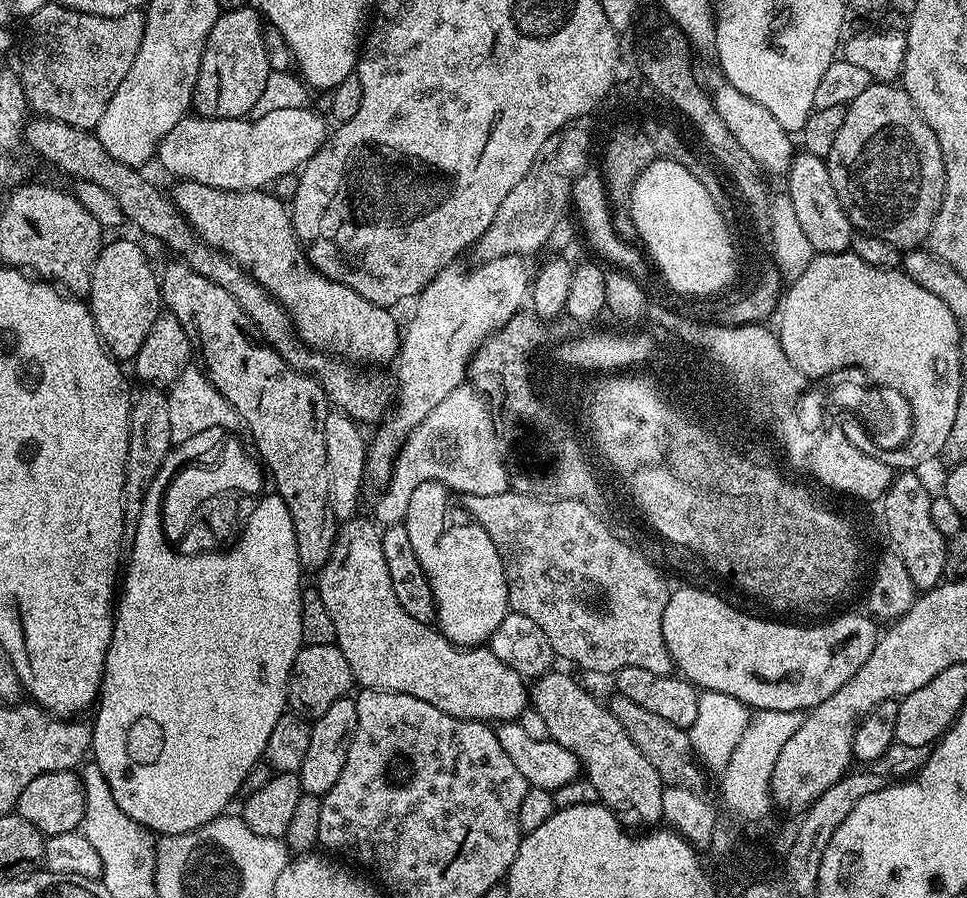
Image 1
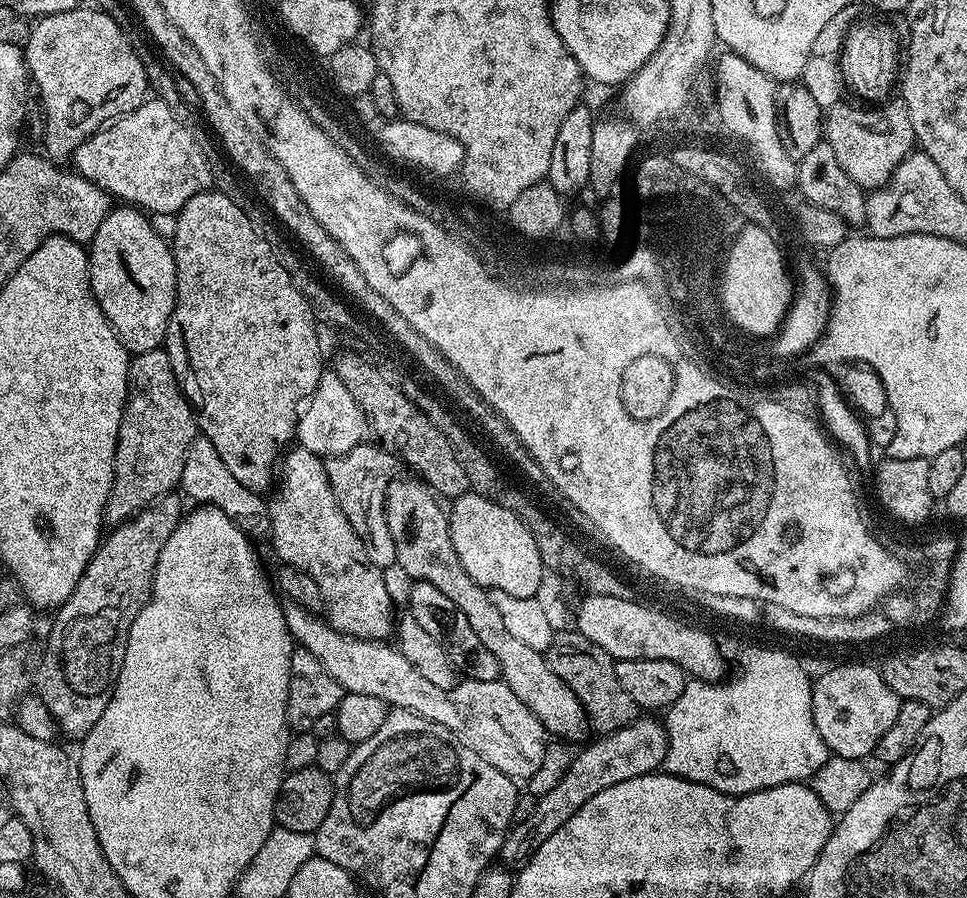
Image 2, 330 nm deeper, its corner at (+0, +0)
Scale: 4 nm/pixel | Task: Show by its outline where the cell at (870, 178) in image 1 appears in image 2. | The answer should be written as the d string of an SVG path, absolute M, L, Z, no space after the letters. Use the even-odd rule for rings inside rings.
M847 102L831 105L824 118L824 140L834 146L842 170L846 170L860 188L875 190L883 188L892 179L894 170L914 151L916 135L903 102L888 104L885 108L860 107L864 108L855 108Z

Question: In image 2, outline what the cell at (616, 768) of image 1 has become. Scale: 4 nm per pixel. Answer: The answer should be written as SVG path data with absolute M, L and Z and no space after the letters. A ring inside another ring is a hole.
M403 474L393 478L384 503L384 517L388 523L388 533L394 538L398 568L409 576L409 581L425 580L432 586L438 586L438 590L442 590L442 594L446 594L446 598L450 598L450 602L454 602L454 606L458 606L458 610L470 618L470 626L474 626L474 634L482 638L482 646L486 646L486 650L498 658L504 684L510 686L510 690L514 690L522 702L526 702L530 711L544 723L545 729L551 735L552 732L556 735L553 737L568 742L583 741L584 731L589 731L590 723L582 702L549 666L545 653L525 646L517 636L510 634L494 602L490 602L489 589L478 586L478 582L466 574L466 566L458 562L458 554L450 538L445 505L444 508L440 505L443 503L423 479L415 479L411 480Z

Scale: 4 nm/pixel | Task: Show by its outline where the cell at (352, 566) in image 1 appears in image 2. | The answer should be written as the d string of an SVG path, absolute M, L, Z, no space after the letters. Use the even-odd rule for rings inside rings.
M299 446L291 451L282 460L284 481L275 485L268 506L272 519L270 541L277 561L294 565L318 582L326 619L332 627L360 640L387 641L394 632L394 616L392 620L392 596L384 581L385 569L370 562L364 543L342 514L328 481L327 463Z

